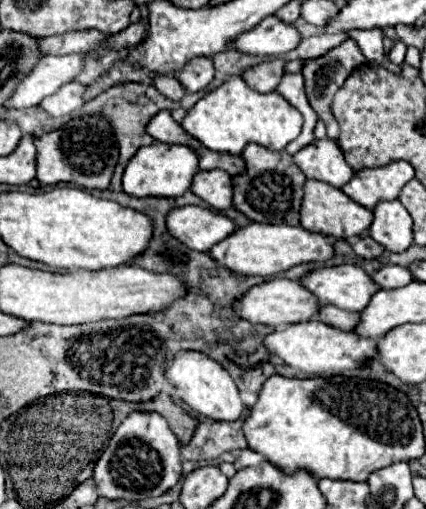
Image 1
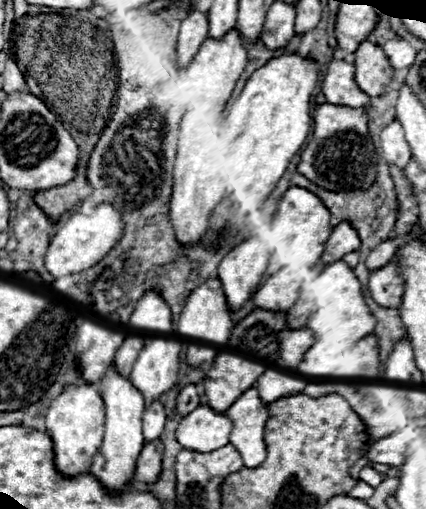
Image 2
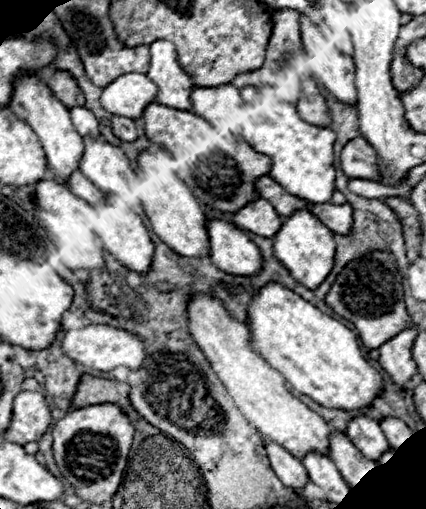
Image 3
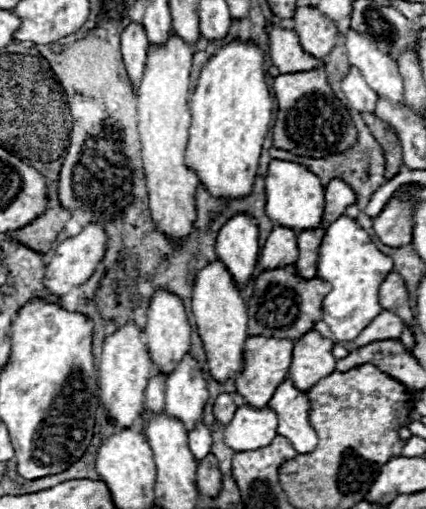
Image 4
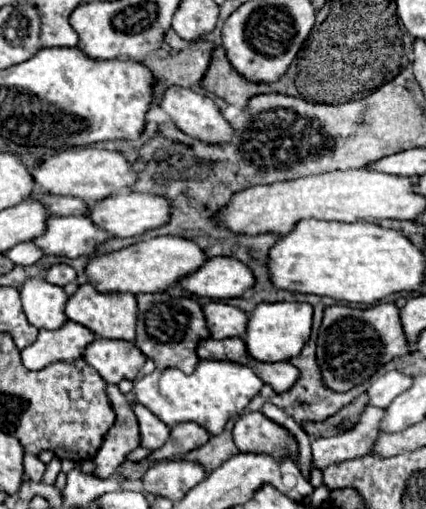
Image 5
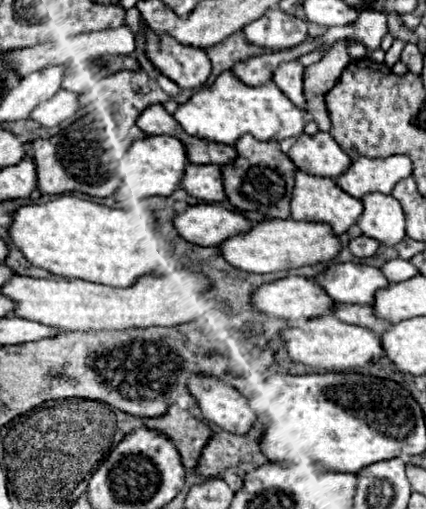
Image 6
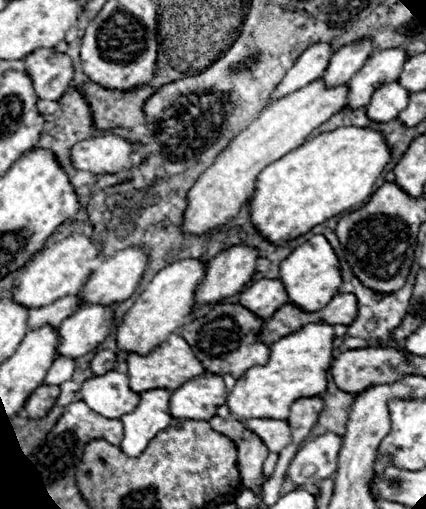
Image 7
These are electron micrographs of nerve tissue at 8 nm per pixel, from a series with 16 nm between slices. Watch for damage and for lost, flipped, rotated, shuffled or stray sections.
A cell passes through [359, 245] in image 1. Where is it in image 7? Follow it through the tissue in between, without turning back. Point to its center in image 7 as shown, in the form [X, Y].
[104, 360]

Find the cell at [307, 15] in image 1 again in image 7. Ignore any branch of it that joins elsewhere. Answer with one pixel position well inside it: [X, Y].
[296, 505]

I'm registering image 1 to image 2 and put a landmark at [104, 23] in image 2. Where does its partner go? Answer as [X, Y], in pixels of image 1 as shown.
[3, 423]

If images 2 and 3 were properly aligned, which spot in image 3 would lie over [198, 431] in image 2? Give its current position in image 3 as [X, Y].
[122, 96]

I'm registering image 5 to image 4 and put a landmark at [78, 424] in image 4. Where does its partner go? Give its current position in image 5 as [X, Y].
[35, 131]

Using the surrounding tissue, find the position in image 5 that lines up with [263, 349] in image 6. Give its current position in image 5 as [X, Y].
[148, 161]

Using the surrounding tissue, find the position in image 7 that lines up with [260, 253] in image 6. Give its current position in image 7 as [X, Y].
[173, 287]

